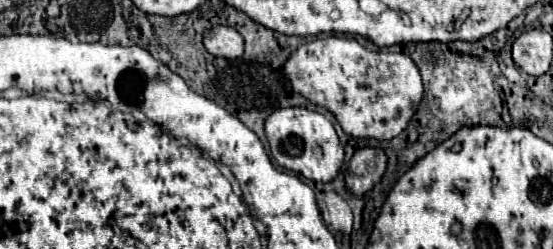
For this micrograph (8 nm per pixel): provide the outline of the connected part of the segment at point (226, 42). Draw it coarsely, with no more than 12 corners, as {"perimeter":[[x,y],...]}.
{"perimeter":[[227,25],[203,35],[211,55],[237,59],[243,37]]}

